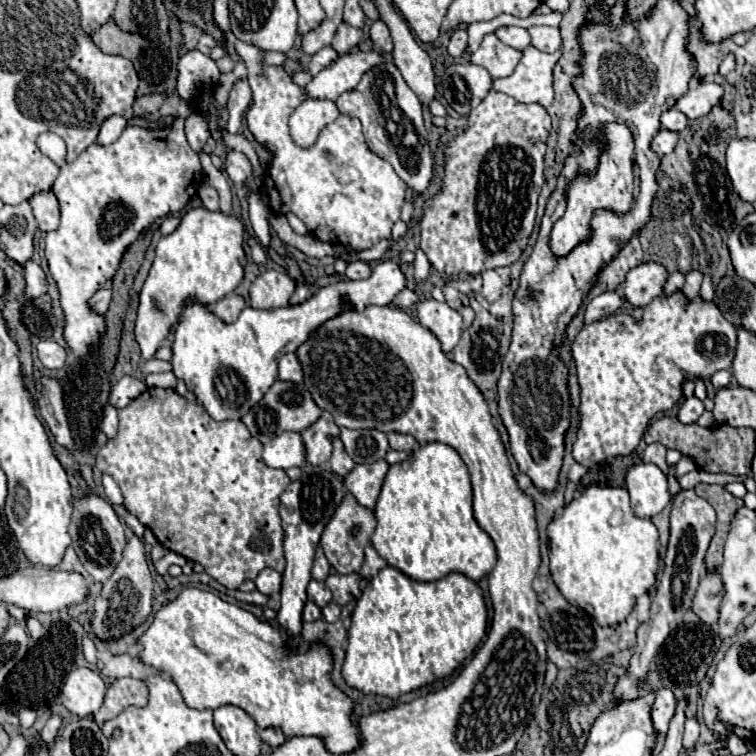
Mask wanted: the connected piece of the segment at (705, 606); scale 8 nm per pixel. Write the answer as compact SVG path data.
M706 570L700 576L698 590L692 600L692 612L708 626L718 622L720 616L720 604L724 598L724 582L720 572L716 570Z

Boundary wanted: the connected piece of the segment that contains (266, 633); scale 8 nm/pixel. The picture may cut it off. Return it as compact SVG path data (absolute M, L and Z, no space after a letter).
M184 588L180 596L156 612L148 630L138 638L138 646L142 648L138 658L160 672L166 672L180 688L184 702L190 708L216 710L224 704L232 704L246 710L262 730L280 728L286 738L320 738L330 754L350 754L362 744L360 728L354 720L354 702L334 686L330 678L334 666L330 648L314 642L308 650L300 652L290 644L290 634L286 630L258 620L252 612L228 604L212 592Z

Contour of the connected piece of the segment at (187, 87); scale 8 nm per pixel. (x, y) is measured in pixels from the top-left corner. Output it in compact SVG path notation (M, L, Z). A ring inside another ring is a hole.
M190 50L178 60L178 96L190 100L198 88L206 84L216 85L220 75L214 60L198 50Z

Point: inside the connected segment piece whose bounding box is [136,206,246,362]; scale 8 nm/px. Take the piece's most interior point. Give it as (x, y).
(203, 257)

